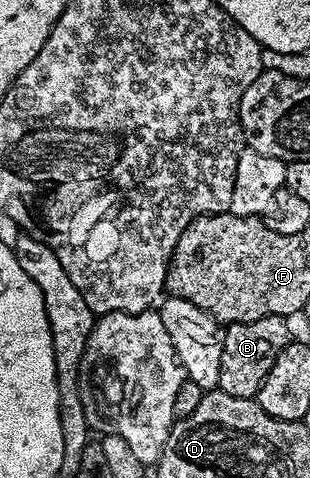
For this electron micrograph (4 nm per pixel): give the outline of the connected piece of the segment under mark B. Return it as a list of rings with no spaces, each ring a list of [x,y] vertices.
[[[269,316],[252,322],[232,322],[223,331],[223,351],[221,352],[221,376],[218,389],[229,392],[229,396],[255,398],[261,384],[273,368],[273,360],[292,341],[293,334],[287,327],[287,318]]]

